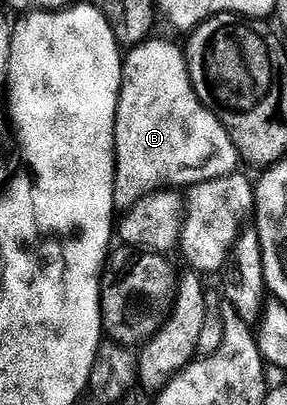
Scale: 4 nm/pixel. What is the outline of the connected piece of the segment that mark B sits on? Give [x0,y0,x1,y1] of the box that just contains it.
[116,40,241,207]

